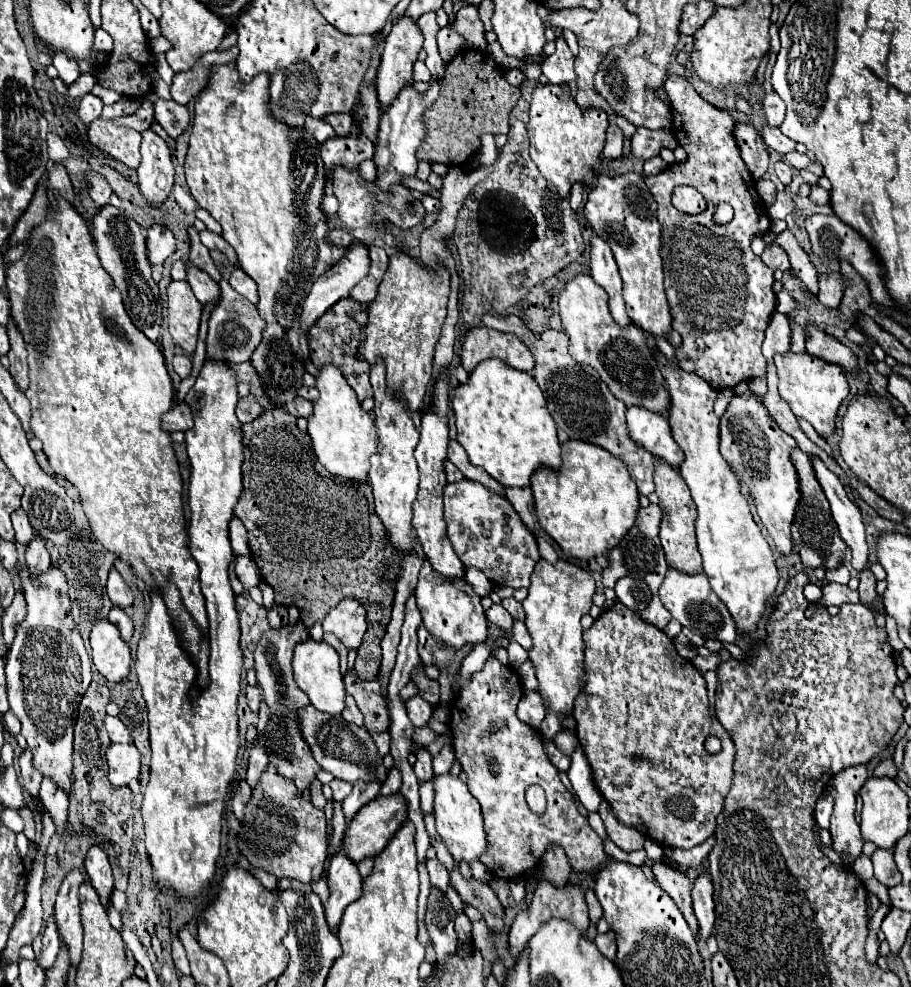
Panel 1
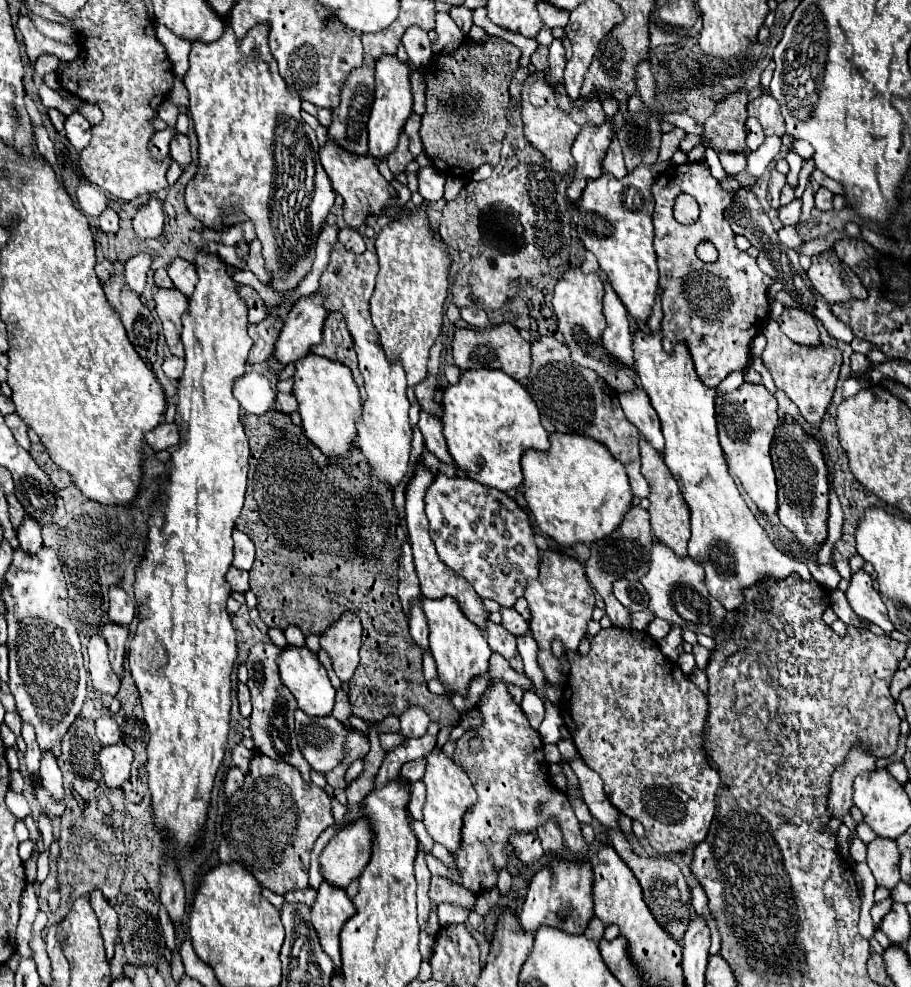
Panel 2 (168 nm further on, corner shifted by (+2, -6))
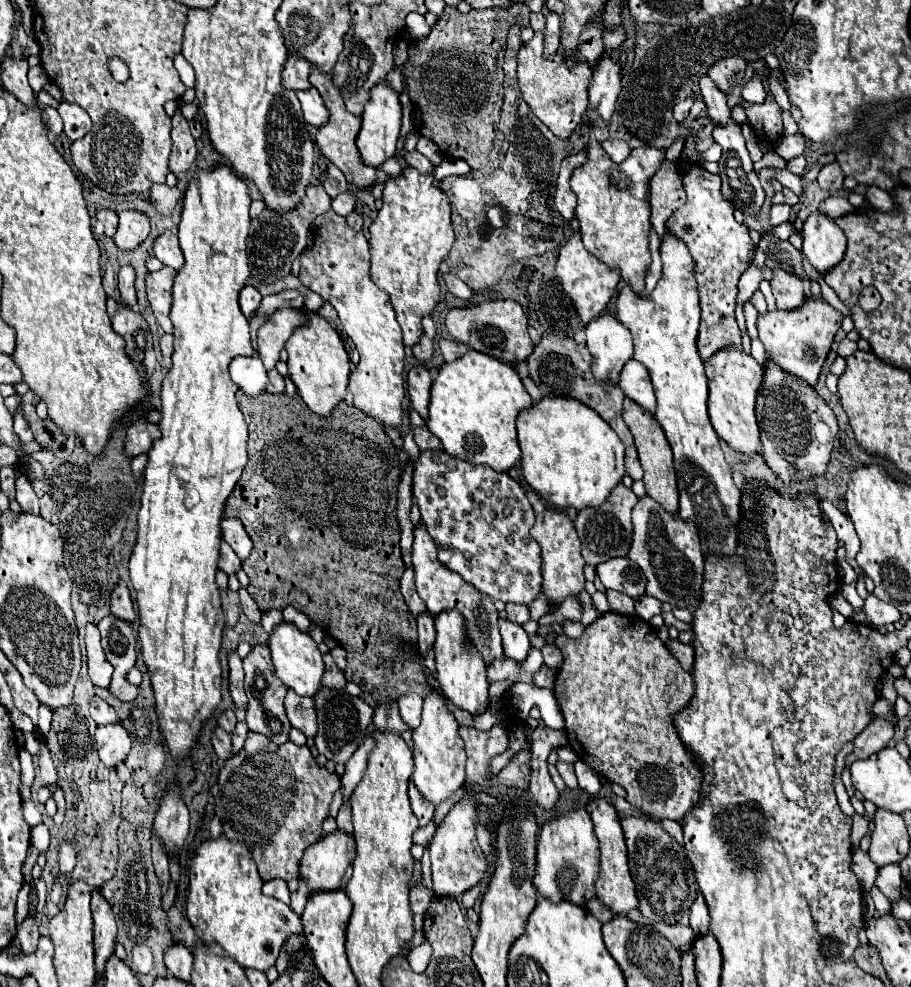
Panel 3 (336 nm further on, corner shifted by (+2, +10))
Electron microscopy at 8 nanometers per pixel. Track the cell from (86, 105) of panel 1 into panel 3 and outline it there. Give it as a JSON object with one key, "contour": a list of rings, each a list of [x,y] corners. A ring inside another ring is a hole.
{"contour":[[[60,102],[58,106],[58,114],[62,116],[64,122],[64,134],[76,142],[78,138],[82,138],[88,130],[90,130],[90,116],[86,114],[86,110],[82,110],[78,104],[70,104],[70,102]]]}

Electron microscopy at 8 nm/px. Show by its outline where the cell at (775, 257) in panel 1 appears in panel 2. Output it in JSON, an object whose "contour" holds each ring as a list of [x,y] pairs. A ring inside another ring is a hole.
{"contour":[[[738,188],[734,194],[736,194],[736,202],[726,210],[726,220],[728,220],[728,224],[732,226],[734,232],[744,232],[746,238],[752,242],[752,246],[756,246],[756,248],[760,250],[760,254],[758,254],[758,258],[756,258],[756,260],[758,260],[758,266],[760,266],[760,270],[762,270],[764,274],[768,274],[768,276],[774,280],[774,284],[770,286],[770,296],[774,296],[774,294],[780,292],[780,290],[788,292],[788,294],[800,304],[802,310],[810,312],[816,320],[820,320],[820,322],[824,324],[824,328],[828,330],[828,334],[830,334],[832,338],[836,338],[838,342],[850,344],[852,338],[854,338],[852,332],[850,332],[850,328],[848,328],[846,324],[842,324],[842,322],[830,312],[830,306],[820,298],[820,294],[818,294],[818,292],[814,290],[814,286],[808,282],[806,272],[800,268],[798,252],[792,250],[792,248],[788,248],[786,244],[782,244],[782,242],[778,240],[778,234],[776,234],[776,230],[772,228],[772,224],[770,224],[768,216],[764,214],[760,202],[756,200],[754,192],[748,190],[748,188]]]}

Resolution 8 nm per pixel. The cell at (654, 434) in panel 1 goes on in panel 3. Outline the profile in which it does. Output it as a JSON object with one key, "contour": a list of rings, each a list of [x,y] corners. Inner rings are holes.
{"contour":[[[628,360],[620,376],[620,388],[628,398],[632,398],[644,410],[648,410],[650,414],[656,412],[654,390],[644,364],[638,364],[636,360]]]}

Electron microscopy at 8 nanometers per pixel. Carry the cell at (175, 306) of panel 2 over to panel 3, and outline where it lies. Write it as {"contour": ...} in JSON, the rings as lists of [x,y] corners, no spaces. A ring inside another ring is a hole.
{"contour":[[[162,266],[158,272],[150,272],[146,276],[146,298],[156,316],[156,322],[164,332],[172,332],[172,322],[168,318],[168,312],[172,304],[170,288],[172,288],[174,276],[176,276],[176,270],[168,266]]]}

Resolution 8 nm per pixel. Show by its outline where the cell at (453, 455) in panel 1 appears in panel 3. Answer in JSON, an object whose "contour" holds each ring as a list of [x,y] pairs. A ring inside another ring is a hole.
{"contour":[[[418,364],[408,372],[410,404],[422,418],[426,418],[426,406],[430,400],[430,384],[432,384],[432,376],[424,364]]]}

